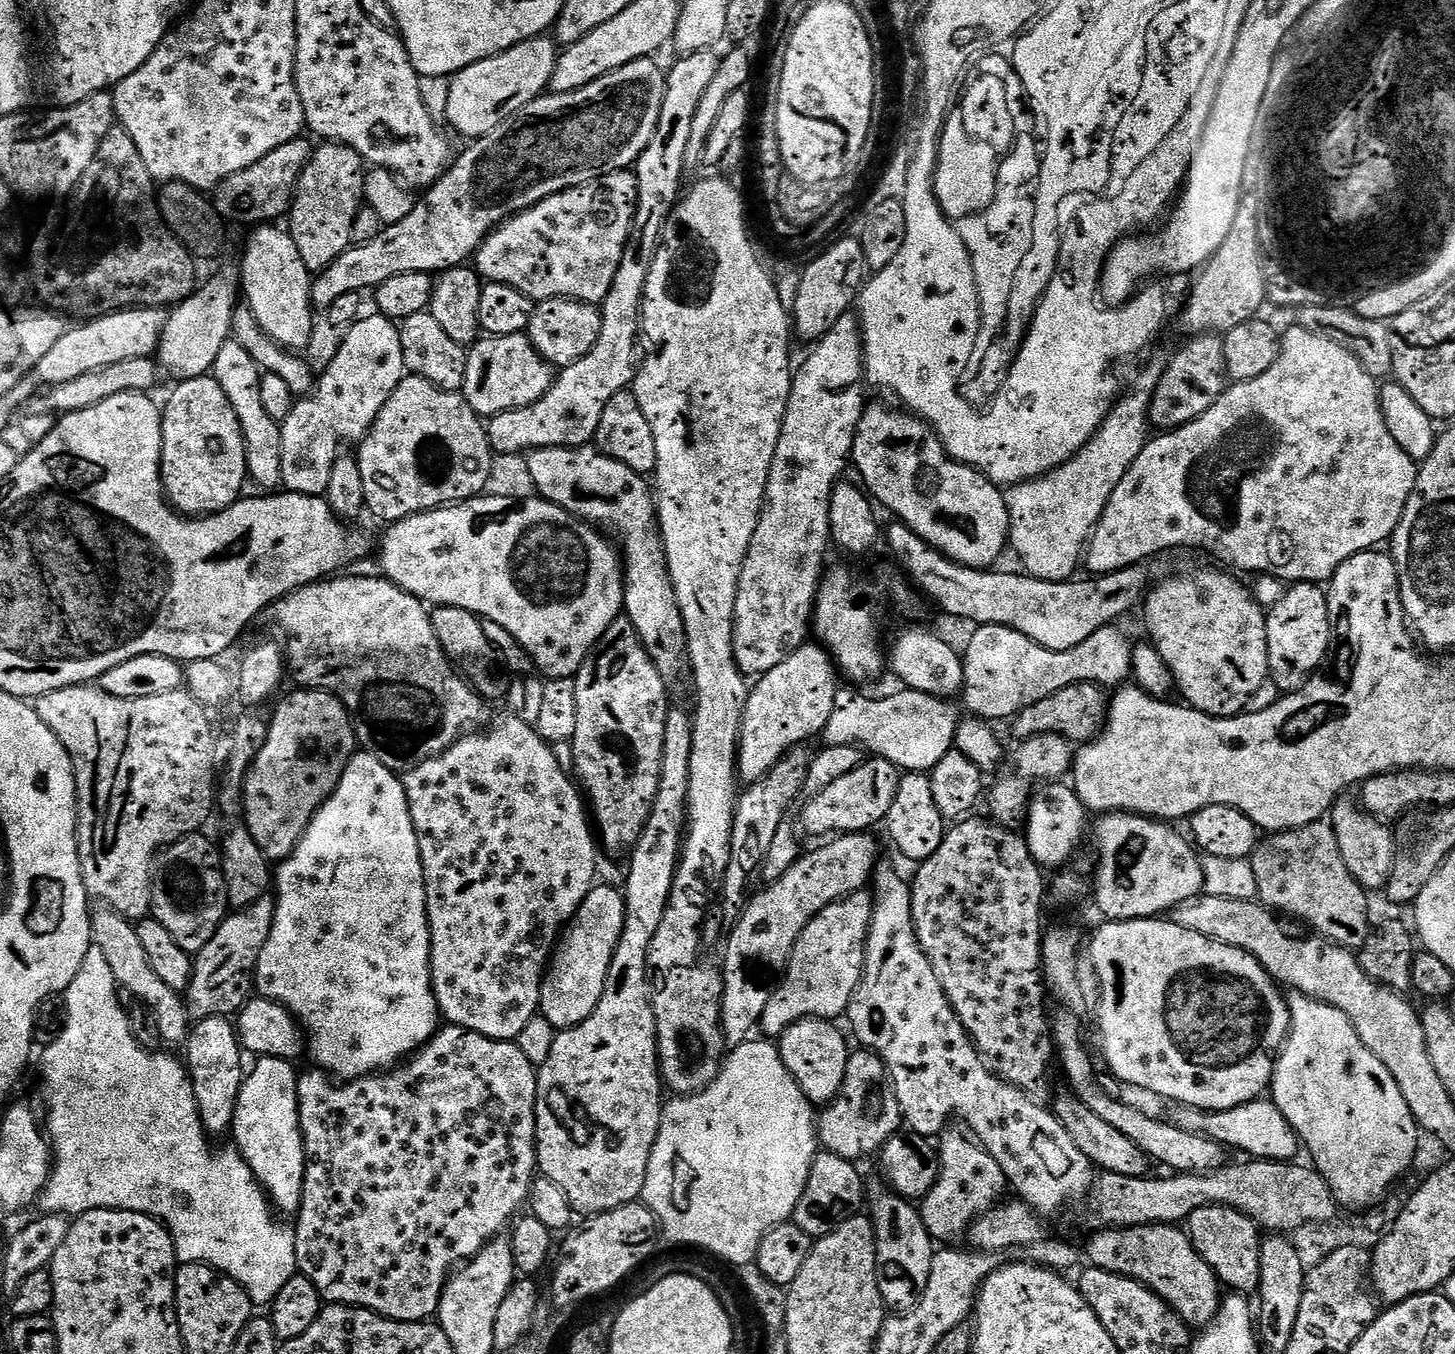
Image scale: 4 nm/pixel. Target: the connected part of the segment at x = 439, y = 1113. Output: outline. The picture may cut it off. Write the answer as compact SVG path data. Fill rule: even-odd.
M444 1026L437 1031L436 1035L415 1053L411 1058L403 1061L399 1066L391 1069L387 1074L377 1074L375 1076L364 1076L361 1080L350 1080L347 1082L337 1082L328 1073L319 1070L312 1072L301 1071L296 1085L298 1086L298 1114L300 1115L300 1129L304 1135L304 1153L308 1156L308 1169L304 1175L304 1198L300 1203L300 1210L294 1223L296 1234L296 1267L299 1275L310 1278L314 1286L320 1292L321 1301L328 1304L351 1304L353 1308L369 1308L371 1312L377 1312L388 1320L398 1322L428 1322L439 1313L440 1296L444 1293L444 1286L448 1283L449 1276L452 1275L457 1266L476 1257L479 1252L489 1244L490 1241L497 1239L500 1232L509 1227L517 1219L518 1213L527 1205L528 1195L532 1189L532 1182L538 1175L536 1167L536 1099L538 1098L538 1078L536 1077L538 1068L531 1064L530 1059L522 1052L516 1042L510 1040L491 1040L482 1034L474 1034L465 1028L455 1026Z

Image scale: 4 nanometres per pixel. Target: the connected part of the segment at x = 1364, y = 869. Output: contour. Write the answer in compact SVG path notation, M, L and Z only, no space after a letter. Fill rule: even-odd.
M1341 798L1332 805L1330 823L1334 830L1334 838L1338 838L1338 850L1342 850L1342 862L1346 862L1346 870L1366 890L1372 888L1387 889L1388 880L1396 866L1397 841L1387 832L1385 825L1376 817L1358 806L1355 799Z

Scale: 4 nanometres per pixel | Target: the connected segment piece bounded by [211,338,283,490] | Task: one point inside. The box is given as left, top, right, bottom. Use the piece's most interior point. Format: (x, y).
(234, 370)

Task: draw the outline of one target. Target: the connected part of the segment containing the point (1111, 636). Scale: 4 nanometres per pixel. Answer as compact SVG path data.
M981 624L975 631L968 640L968 653L965 651L962 656L962 701L973 717L985 722L1011 721L1026 706L1034 706L1071 684L1099 684L1116 690L1127 681L1124 679L1132 676L1134 644L1124 637L1120 626L1098 630L1086 642L1061 652L1046 650L1046 646L1038 646L1038 642L1026 638L1026 634L1001 624Z

